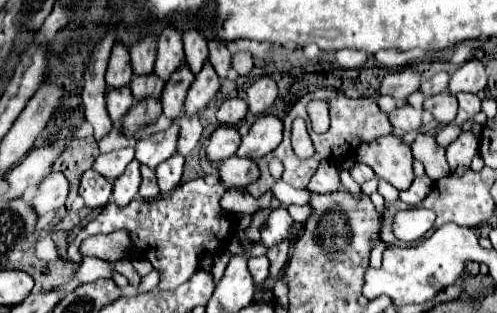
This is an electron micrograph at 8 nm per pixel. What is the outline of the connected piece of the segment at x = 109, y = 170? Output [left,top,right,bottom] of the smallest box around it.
[94,147,134,179]

